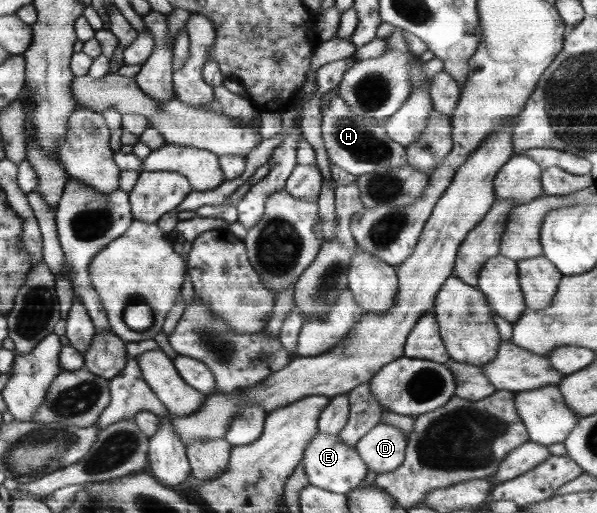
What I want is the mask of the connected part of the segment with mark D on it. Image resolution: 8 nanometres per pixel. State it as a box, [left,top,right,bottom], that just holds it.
[354,423,408,474]

